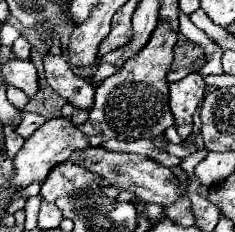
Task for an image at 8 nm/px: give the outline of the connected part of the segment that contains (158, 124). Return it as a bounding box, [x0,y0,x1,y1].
[78,22,176,146]

